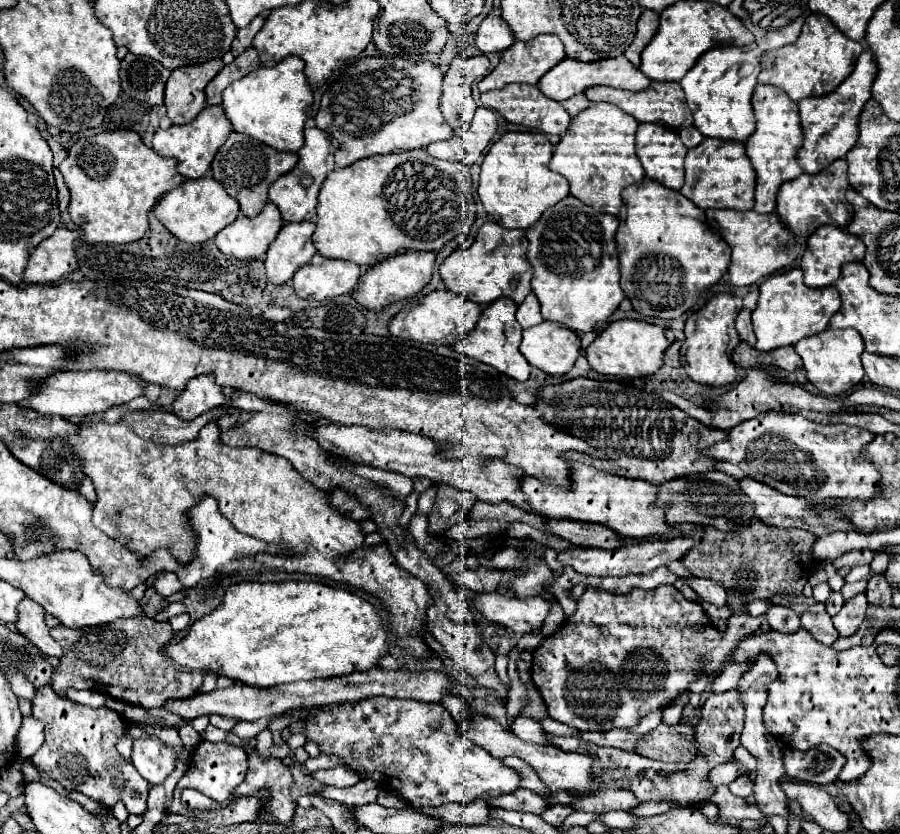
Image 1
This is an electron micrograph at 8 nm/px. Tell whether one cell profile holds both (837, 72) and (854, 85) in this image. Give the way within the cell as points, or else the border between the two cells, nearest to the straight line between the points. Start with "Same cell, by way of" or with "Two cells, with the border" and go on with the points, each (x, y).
Two cells, with the border (797, 102), (805, 98), (820, 98), (824, 95), (832, 94), (852, 74), (858, 57), (865, 51), (865, 45)

